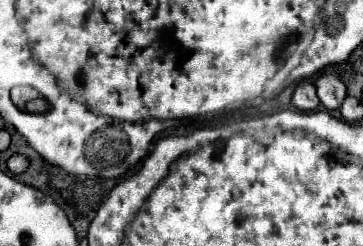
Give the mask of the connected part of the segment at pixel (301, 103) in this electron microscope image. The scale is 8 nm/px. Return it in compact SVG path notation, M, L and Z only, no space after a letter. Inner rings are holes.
M304 80L304 82L300 82L296 86L296 90L292 94L292 104L298 110L304 110L304 112L310 112L320 104L320 100L316 96L316 88L314 88L314 84L310 80Z

